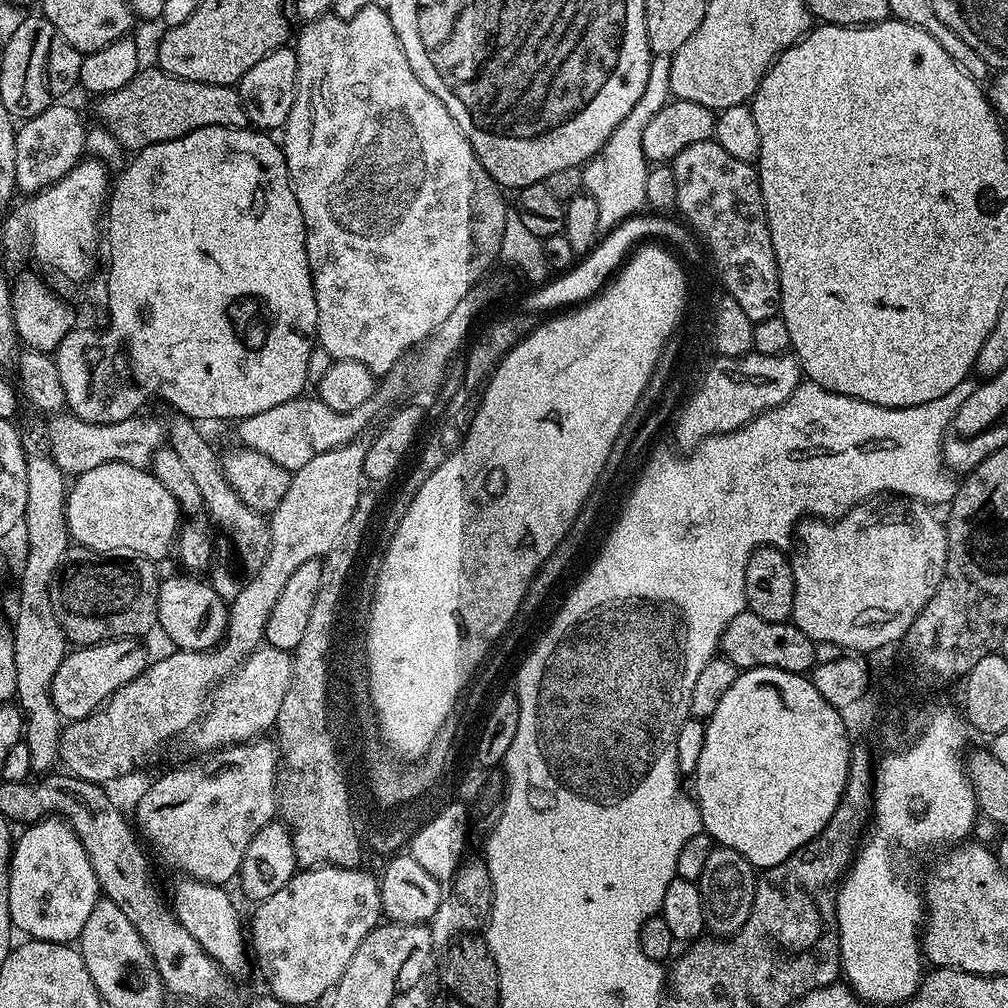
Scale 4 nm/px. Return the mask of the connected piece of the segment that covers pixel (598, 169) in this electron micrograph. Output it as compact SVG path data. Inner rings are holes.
M653 55L650 78L646 78L646 90L642 90L642 98L634 102L634 110L630 110L630 114L626 114L626 118L618 122L614 134L610 134L610 138L606 138L596 155L583 165L582 188L597 203L597 226L601 233L609 233L624 220L637 215L646 205L646 174L650 162L642 150L642 130L646 130L646 122L650 122L650 118L658 114L658 110L662 110L672 96L671 65L671 56Z

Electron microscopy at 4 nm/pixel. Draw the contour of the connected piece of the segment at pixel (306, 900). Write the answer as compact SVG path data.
M326 864L319 868L306 868L297 871L296 875L278 890L278 894L270 894L268 900L259 901L255 905L256 913L250 924L250 942L254 951L254 960L260 963L264 971L264 980L268 983L267 991L282 1002L290 1002L293 1006L312 1004L315 1000L323 1001L335 988L336 983L346 974L346 966L350 966L350 958L354 958L354 950L366 938L371 928L381 923L380 881L375 875L363 872L363 867L335 868Z

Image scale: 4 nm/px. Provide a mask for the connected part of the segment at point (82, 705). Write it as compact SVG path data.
M136 638L106 640L103 644L89 644L77 647L76 652L69 651L64 657L58 674L54 674L52 683L52 701L58 710L61 721L71 722L97 712L126 682L138 678L148 669L150 655Z

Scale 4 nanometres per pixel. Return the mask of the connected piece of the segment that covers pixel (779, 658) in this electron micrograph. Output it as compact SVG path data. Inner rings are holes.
M747 610L739 612L734 618L734 622L730 622L730 626L724 631L722 637L722 652L740 670L746 668L777 668L778 670L786 670L787 672L808 674L811 673L816 664L815 643L809 636L802 634L802 630L798 630L795 624L791 622L786 624L766 622L766 618L758 618L758 614Z

